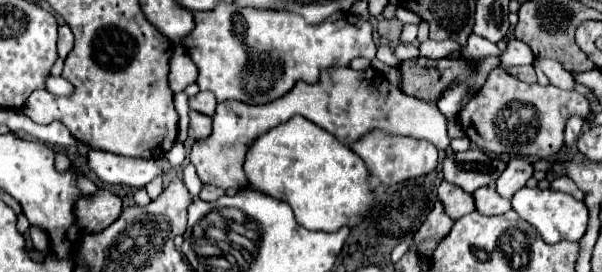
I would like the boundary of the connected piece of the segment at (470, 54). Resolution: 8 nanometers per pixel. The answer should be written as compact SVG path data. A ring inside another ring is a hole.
M470 34L466 48L462 48L462 54L468 60L478 60L478 58L488 58L488 56L497 56L500 54L498 46L478 34Z

